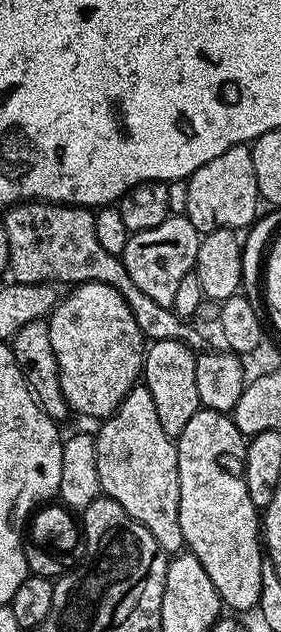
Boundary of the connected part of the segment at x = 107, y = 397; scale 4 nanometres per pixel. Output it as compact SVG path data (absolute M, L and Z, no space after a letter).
M83 282L72 287L73 290L69 295L62 297L57 305L53 308L53 313L49 315L47 321L51 328L51 348L55 348L55 360L59 364L59 384L63 388L63 396L67 400L70 411L86 414L89 418L97 418L96 420L104 420L110 418L119 408L119 404L131 392L131 388L138 385L139 379L143 374L145 365L145 351L147 349L147 339L143 336L143 332L139 328L139 324L135 320L135 316L131 312L131 308L127 304L127 300L118 290L111 288L111 284L103 284L102 282Z

